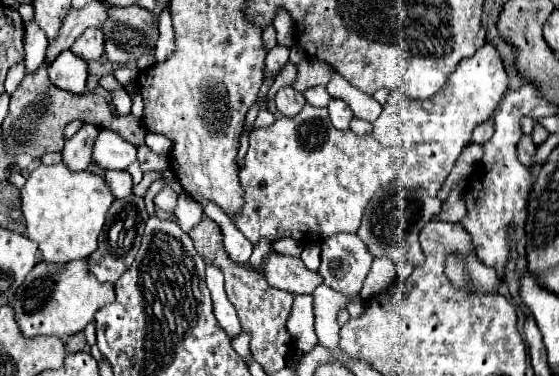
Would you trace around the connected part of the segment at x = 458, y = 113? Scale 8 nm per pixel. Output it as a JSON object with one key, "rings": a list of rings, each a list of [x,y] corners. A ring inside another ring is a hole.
{"rings":[[[485,43],[473,57],[461,61],[447,85],[427,101],[415,101],[401,91],[391,91],[383,105],[383,113],[373,123],[371,135],[383,147],[393,147],[401,153],[401,169],[393,179],[399,181],[399,189],[425,189],[435,197],[449,171],[455,167],[459,153],[469,145],[473,129],[493,117],[505,91],[507,73],[503,61],[497,49],[489,43]]]}

